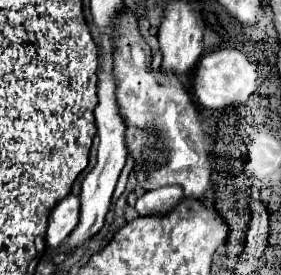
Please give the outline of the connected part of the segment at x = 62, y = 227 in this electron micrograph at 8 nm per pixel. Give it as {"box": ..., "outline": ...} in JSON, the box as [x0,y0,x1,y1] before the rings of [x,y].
{"box":[46,194,80,248],"outline":[[[68,194],[50,212],[50,222],[46,232],[48,246],[58,248],[78,226],[78,218],[80,218],[80,198],[74,194]]]}

